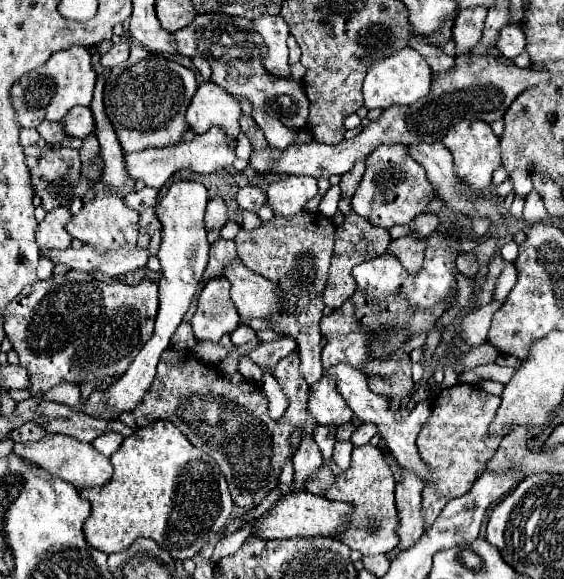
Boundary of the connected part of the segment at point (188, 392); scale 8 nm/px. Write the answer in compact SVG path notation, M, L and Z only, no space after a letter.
M167 348L161 354L151 388L133 410L135 422L139 428L145 428L153 420L171 420L191 444L207 452L219 464L229 482L233 502L251 510L277 488L281 468L294 452L291 433L300 428L303 435L311 435L317 426L317 420L307 412L309 386L305 386L301 378L299 358L281 358L273 374L289 398L289 406L279 420L269 416L267 398L255 384L245 380L231 384L231 380L223 378L207 364L201 364L193 354Z

